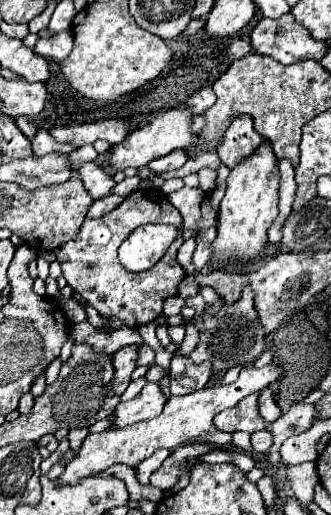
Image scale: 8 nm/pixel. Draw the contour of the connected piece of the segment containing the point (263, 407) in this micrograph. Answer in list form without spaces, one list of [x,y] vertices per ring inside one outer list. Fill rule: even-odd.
[[[270,388],[262,390],[262,394],[260,394],[260,398],[258,398],[258,404],[260,404],[260,414],[262,414],[262,418],[264,418],[268,424],[274,422],[276,418],[280,418],[282,410],[280,410],[280,406],[276,404],[274,394],[272,394]]]

